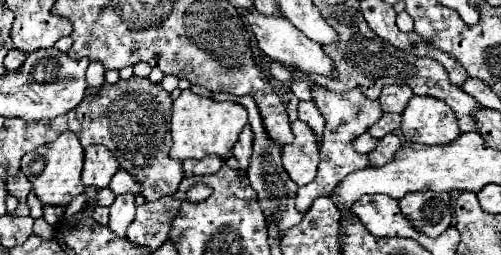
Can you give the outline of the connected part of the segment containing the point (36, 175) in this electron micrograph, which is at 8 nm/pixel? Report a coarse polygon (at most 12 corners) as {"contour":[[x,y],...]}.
{"contour":[[69,130],[27,152],[21,172],[43,204],[83,194],[83,148]]}

